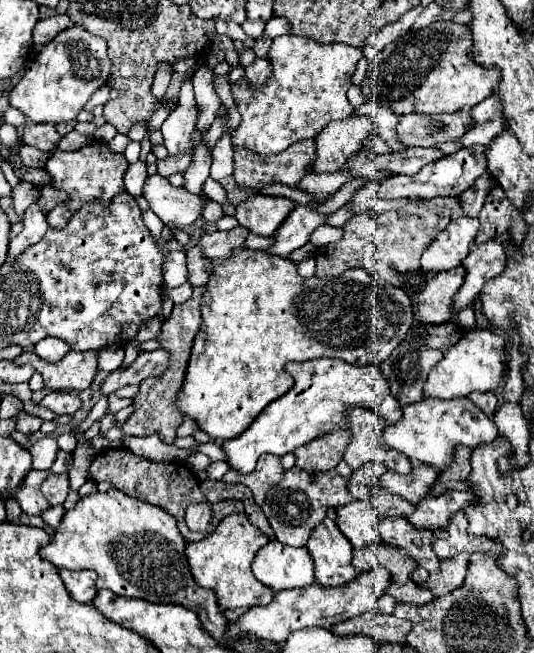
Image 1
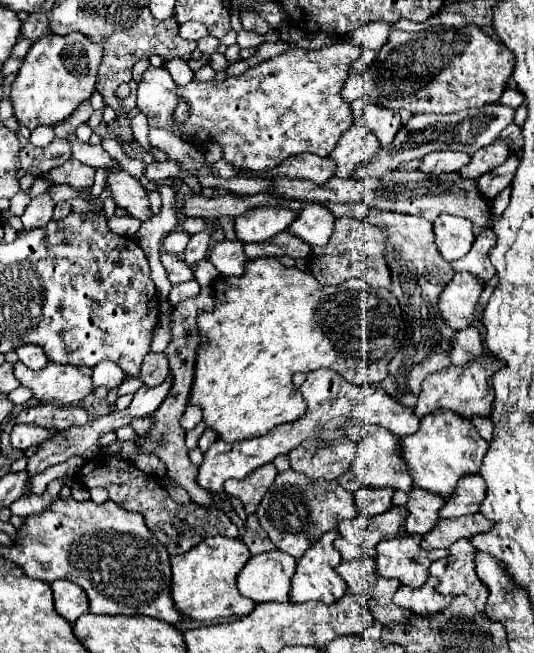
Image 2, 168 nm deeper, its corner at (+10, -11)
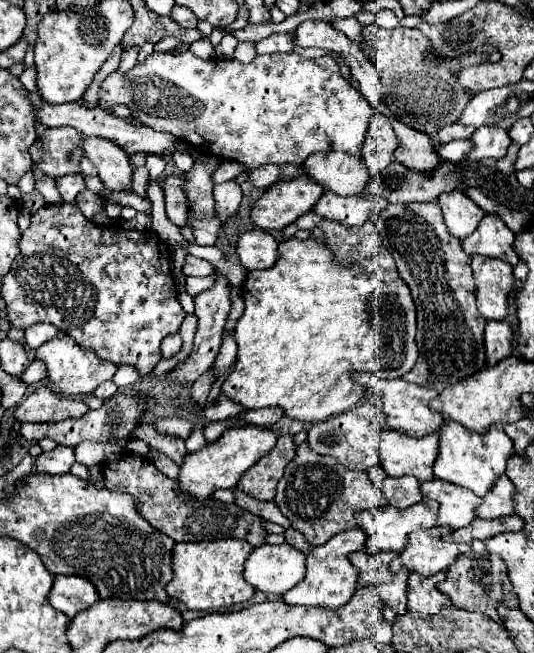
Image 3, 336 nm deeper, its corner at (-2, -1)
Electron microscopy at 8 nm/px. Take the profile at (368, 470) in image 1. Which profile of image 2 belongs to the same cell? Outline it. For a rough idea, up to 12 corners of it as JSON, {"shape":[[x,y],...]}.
{"shape":[[394,489],[356,491],[356,503],[366,515],[392,507]]}

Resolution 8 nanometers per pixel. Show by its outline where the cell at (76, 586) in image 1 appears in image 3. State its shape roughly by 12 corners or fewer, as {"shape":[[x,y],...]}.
{"shape":[[56,577],[52,607],[70,619],[100,599],[88,579]]}

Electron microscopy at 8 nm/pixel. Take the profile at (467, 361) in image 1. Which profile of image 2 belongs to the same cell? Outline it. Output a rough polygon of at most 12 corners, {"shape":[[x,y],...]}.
{"shape":[[494,355],[428,375],[416,417],[490,417]]}

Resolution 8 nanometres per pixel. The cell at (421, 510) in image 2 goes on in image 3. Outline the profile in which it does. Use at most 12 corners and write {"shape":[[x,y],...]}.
{"shape":[[440,479],[422,483],[422,495],[440,503],[436,525],[452,529],[474,519],[470,489]]}

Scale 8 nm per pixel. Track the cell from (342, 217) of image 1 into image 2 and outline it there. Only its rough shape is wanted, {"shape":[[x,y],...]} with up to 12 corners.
{"shape":[[508,185],[500,195],[492,201],[490,215],[496,221],[510,203]]}

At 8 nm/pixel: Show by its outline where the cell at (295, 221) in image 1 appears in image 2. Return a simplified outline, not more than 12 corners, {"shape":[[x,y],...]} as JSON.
{"shape":[[306,203],[288,227],[308,245],[326,245],[336,217]]}

